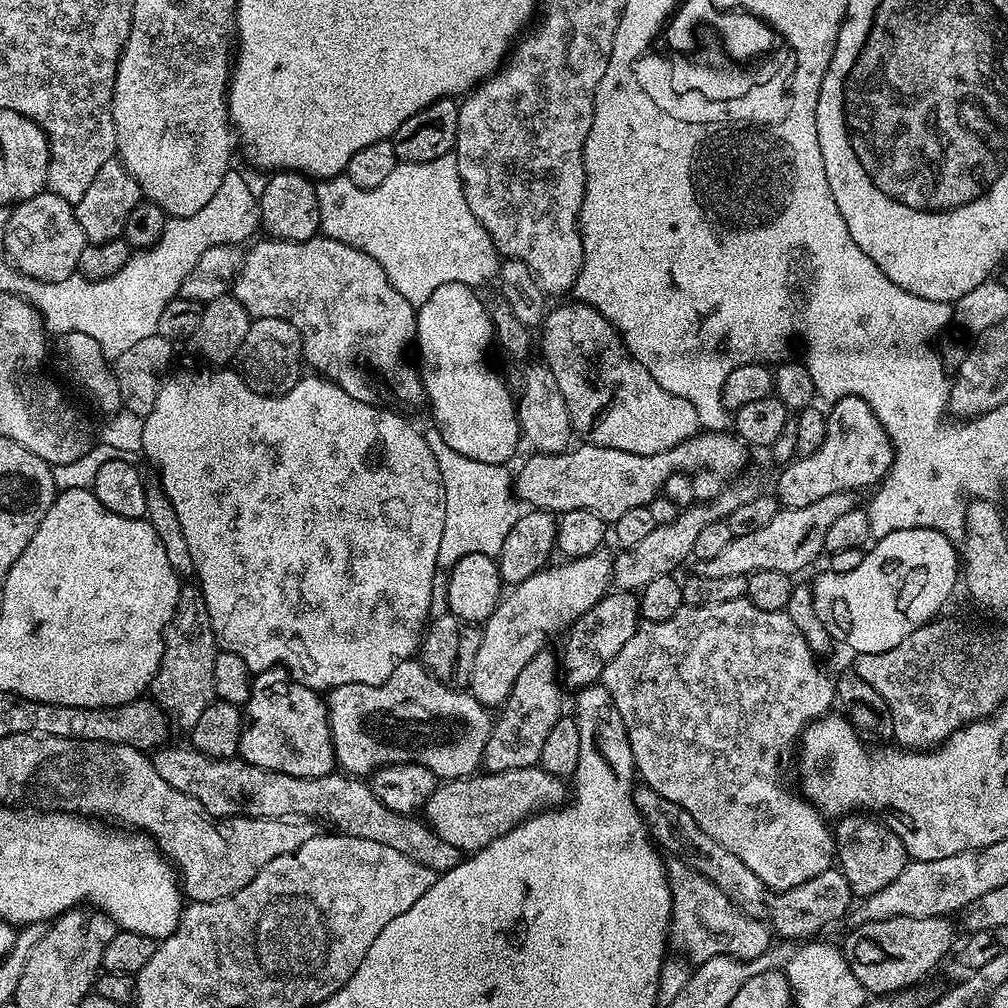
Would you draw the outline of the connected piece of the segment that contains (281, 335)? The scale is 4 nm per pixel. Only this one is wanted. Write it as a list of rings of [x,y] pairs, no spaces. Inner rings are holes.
[[[255,318],[250,330],[246,330],[246,338],[242,338],[242,346],[238,349],[239,360],[238,371],[255,392],[280,396],[302,378],[300,367],[303,369],[306,361],[300,331],[282,318]]]

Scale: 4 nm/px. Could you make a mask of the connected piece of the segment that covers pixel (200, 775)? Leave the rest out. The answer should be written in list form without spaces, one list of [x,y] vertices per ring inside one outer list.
[[[161,746],[151,753],[154,770],[158,770],[159,776],[170,782],[174,790],[182,790],[182,794],[198,798],[198,802],[202,802],[202,806],[206,806],[206,810],[210,810],[214,817],[261,816],[329,820],[336,824],[337,833],[370,838],[370,842],[382,842],[382,846],[391,846],[398,850],[398,854],[406,854],[406,858],[414,858],[414,862],[430,866],[430,870],[437,874],[448,872],[461,862],[460,849],[438,838],[438,834],[423,819],[406,812],[390,810],[390,806],[386,806],[373,794],[371,783],[351,774],[341,774],[334,770],[329,776],[298,778],[259,768],[239,758],[219,760],[202,754],[191,746],[168,747]]]

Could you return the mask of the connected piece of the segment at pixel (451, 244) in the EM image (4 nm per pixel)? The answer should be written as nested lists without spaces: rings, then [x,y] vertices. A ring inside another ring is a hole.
[[[455,155],[434,158],[434,162],[397,163],[396,168],[390,170],[390,175],[373,188],[354,186],[347,174],[341,174],[331,180],[320,180],[316,184],[316,193],[320,232],[331,240],[370,254],[370,258],[374,258],[374,262],[386,270],[386,278],[390,278],[394,290],[398,290],[398,294],[402,294],[402,298],[414,306],[424,304],[426,298],[438,290],[438,286],[446,286],[450,282],[481,286],[499,273],[502,257],[490,234],[466,202],[464,183],[460,181]]]

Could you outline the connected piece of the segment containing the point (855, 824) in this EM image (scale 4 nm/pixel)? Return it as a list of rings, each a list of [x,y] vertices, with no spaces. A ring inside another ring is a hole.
[[[868,814],[839,817],[834,824],[834,839],[838,867],[848,877],[853,893],[860,898],[878,894],[878,890],[886,890],[886,886],[890,886],[890,882],[894,882],[894,878],[898,878],[898,874],[902,874],[902,870],[910,863],[902,838]]]

